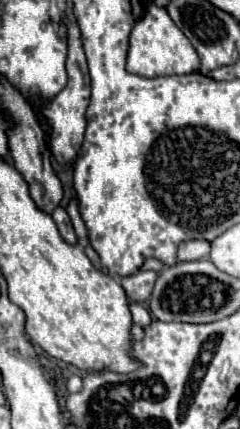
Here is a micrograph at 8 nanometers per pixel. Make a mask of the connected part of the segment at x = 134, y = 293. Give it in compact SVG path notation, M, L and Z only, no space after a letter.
M138 271L134 275L128 275L128 277L122 277L120 283L128 295L130 301L134 303L144 303L152 289L154 289L154 281L156 281L158 273L156 271Z

